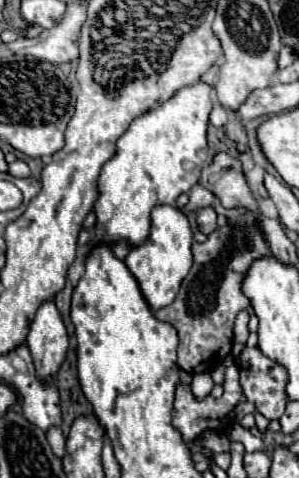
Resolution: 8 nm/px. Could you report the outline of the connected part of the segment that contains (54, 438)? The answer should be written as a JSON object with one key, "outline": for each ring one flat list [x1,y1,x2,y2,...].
{"outline":[[52,426,52,428,48,428,48,442,50,442,50,446,52,446,52,450,54,450,54,454,58,454,58,456,62,456,66,450,64,450,64,436,62,436,62,430,60,430,60,426]]}

